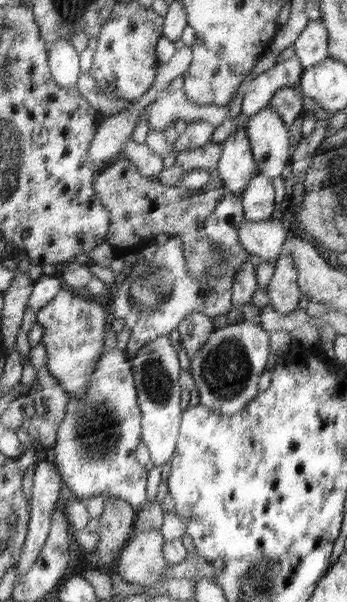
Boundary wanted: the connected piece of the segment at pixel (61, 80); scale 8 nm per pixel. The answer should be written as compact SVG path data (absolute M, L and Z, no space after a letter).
M67 39L51 43L49 48L50 71L54 80L63 88L76 86L81 68L79 68L79 53Z

